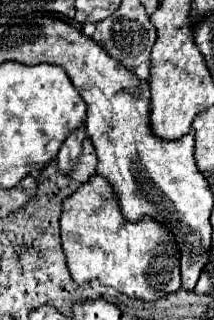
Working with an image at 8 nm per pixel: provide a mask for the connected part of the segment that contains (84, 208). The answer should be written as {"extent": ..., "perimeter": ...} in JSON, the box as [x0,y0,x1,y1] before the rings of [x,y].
{"extent":[61,173,181,301],"perimeter":[[[97,173],[63,201],[61,245],[77,285],[99,279],[119,293],[145,301],[155,301],[181,287],[181,253],[173,241],[173,233],[153,217],[143,217],[135,223],[127,221],[119,209],[117,195],[109,189],[109,181]]]}

